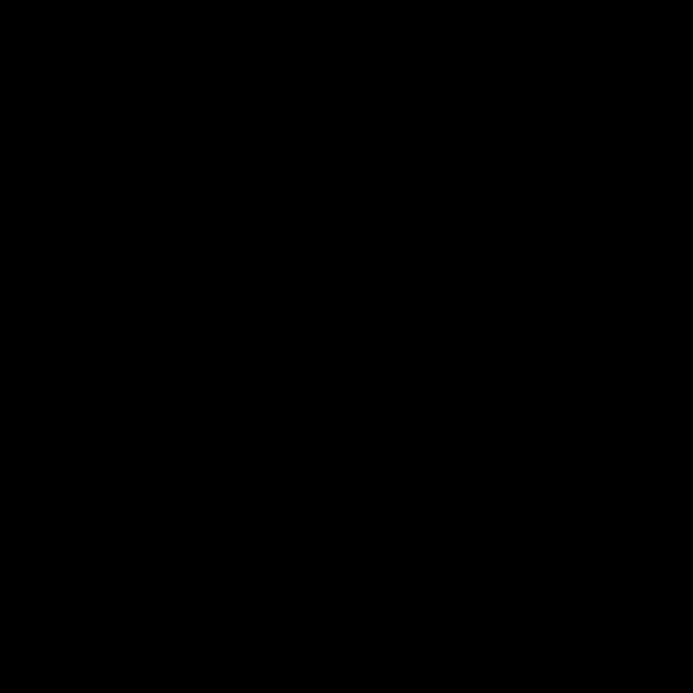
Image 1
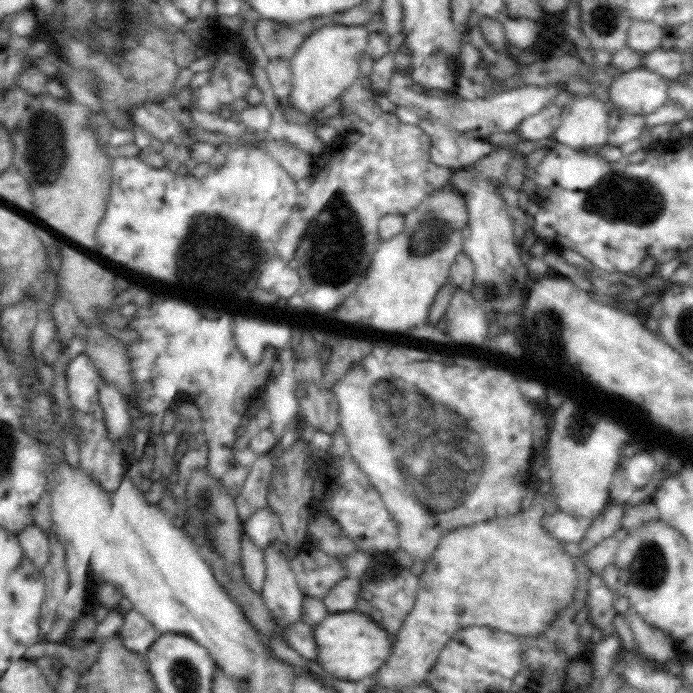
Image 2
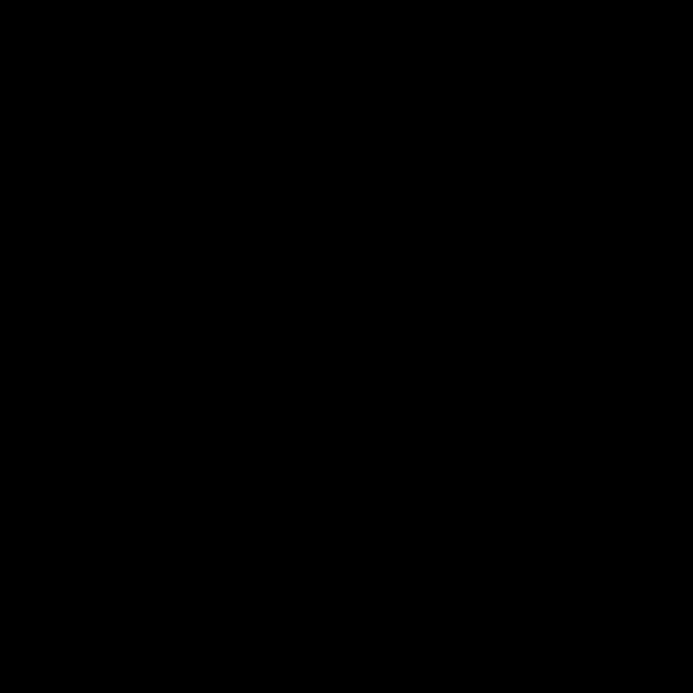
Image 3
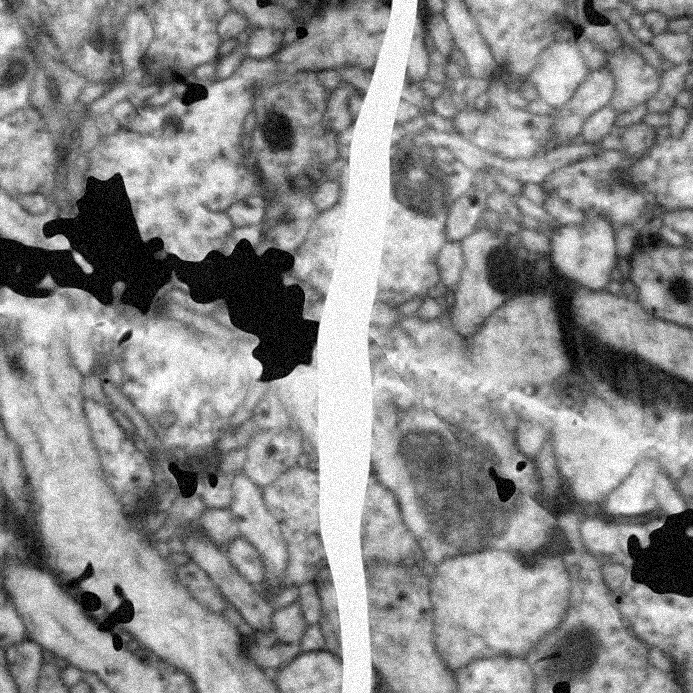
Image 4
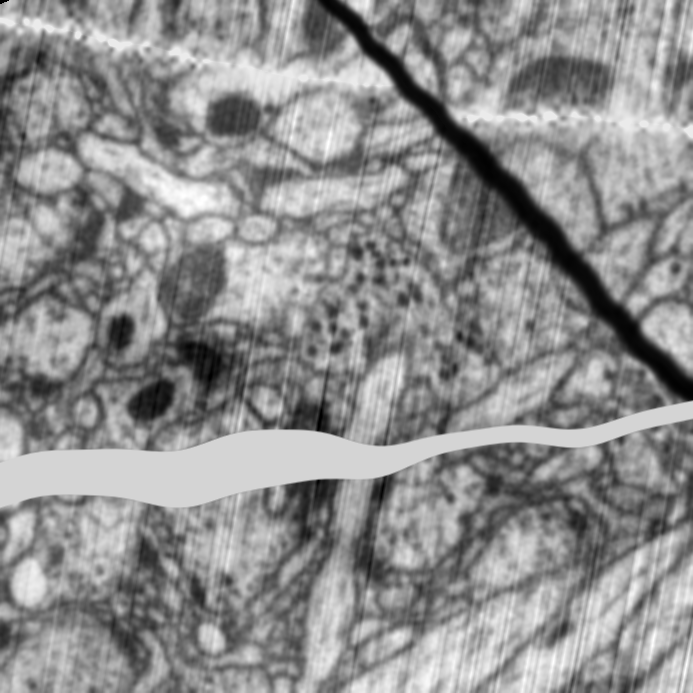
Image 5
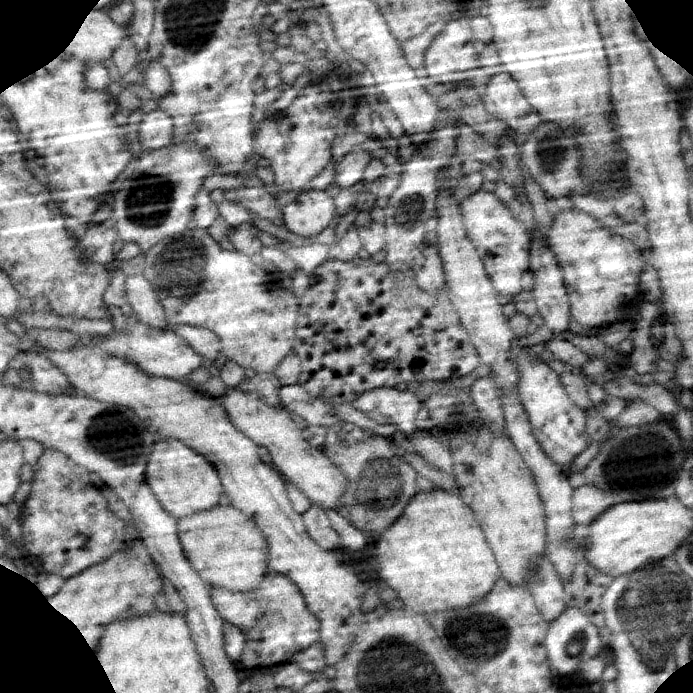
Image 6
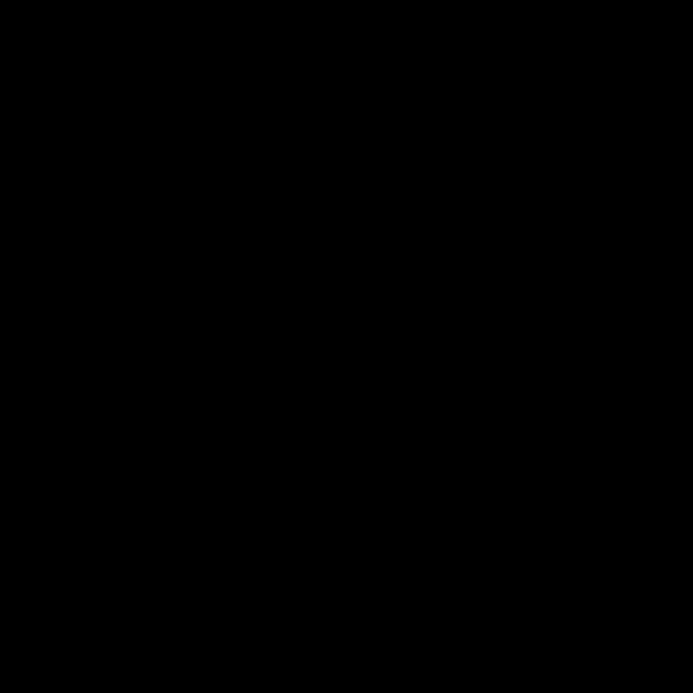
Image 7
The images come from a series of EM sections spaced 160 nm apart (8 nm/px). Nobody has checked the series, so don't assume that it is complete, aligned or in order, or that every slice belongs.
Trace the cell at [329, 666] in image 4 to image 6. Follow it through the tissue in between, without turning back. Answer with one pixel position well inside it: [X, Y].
[628, 536]

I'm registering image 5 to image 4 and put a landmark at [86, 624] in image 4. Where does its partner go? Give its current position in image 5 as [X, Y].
[692, 527]

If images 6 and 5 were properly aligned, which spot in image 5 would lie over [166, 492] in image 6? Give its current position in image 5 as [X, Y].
[302, 101]

